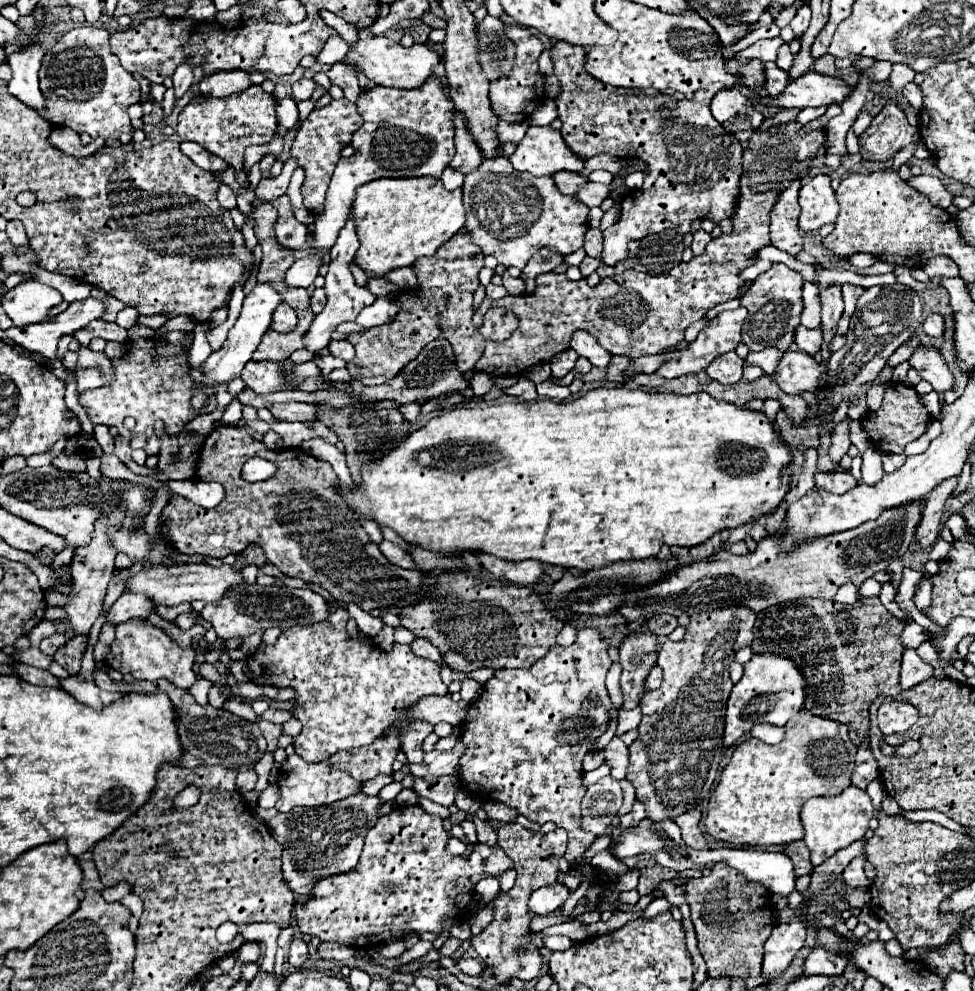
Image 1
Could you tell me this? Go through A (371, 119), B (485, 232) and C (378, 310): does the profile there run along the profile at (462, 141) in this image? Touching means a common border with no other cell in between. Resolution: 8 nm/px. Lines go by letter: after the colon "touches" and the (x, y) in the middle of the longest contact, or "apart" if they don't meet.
A: touches (453, 137)
B: touches (475, 169)
C: apart

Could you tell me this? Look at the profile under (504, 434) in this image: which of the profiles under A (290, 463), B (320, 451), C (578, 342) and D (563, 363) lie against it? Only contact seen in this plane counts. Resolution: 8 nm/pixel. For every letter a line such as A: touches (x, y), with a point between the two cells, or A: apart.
A: touches (345, 502)
B: touches (349, 487)
C: apart
D: apart

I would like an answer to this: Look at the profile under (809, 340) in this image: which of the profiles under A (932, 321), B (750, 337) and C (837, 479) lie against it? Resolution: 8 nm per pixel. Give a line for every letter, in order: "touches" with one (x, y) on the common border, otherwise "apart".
A: apart
B: touches (795, 331)
C: apart

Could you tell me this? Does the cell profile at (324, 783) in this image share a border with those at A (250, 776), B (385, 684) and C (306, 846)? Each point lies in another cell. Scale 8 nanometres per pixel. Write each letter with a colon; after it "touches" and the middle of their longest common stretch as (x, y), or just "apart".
A: apart
B: touches (309, 761)
C: touches (320, 805)

